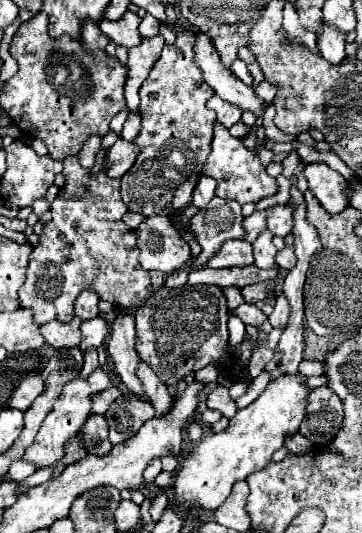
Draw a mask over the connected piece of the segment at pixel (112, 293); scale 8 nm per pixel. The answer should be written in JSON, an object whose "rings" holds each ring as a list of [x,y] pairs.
{"rings":[[[70,155],[64,159],[64,171],[66,185],[60,189],[58,197],[52,203],[52,221],[44,225],[44,231],[40,235],[40,243],[34,247],[30,255],[30,263],[26,269],[26,281],[20,287],[20,305],[34,311],[36,323],[44,325],[52,319],[68,323],[74,317],[74,299],[84,291],[92,289],[98,293],[100,299],[114,303],[114,307],[132,311],[138,309],[146,299],[158,291],[164,285],[164,273],[162,271],[146,271],[138,263],[138,247],[136,247],[136,231],[126,227],[122,221],[124,213],[128,211],[126,203],[122,203],[120,197],[120,179],[112,179],[106,175],[106,163],[102,163],[102,169],[92,175],[92,167],[86,169],[80,165],[78,155]]]}

